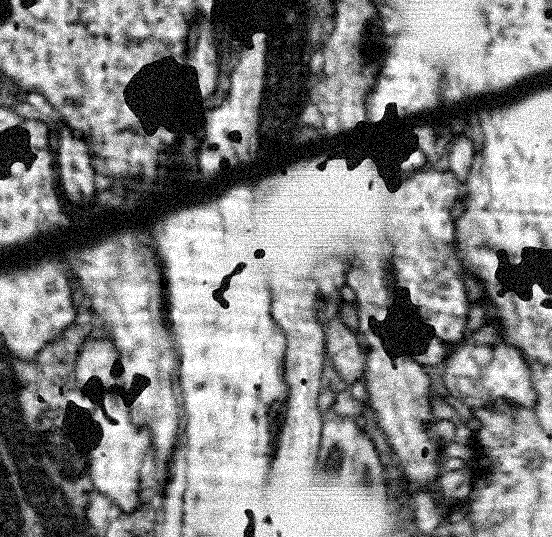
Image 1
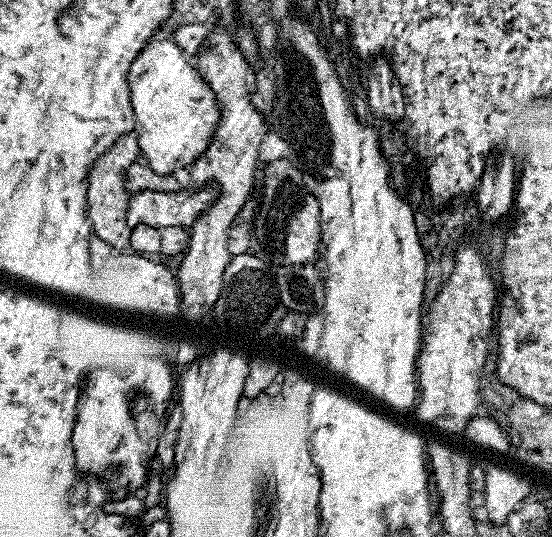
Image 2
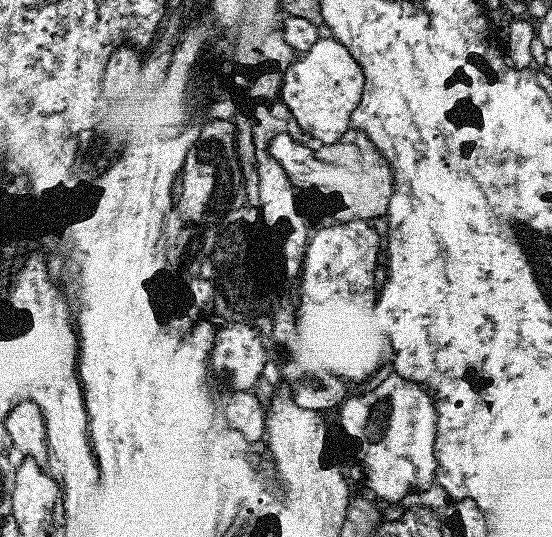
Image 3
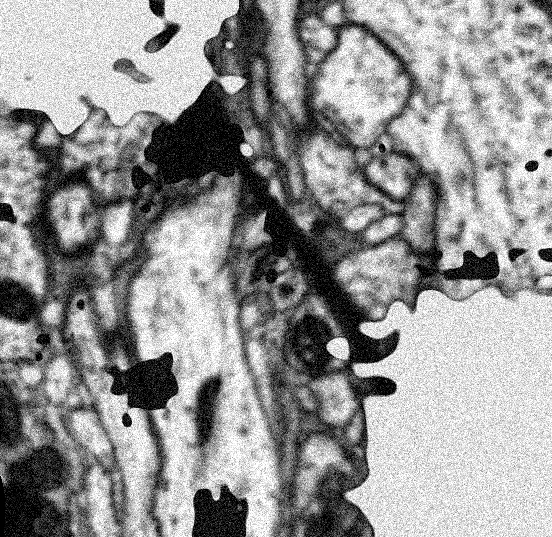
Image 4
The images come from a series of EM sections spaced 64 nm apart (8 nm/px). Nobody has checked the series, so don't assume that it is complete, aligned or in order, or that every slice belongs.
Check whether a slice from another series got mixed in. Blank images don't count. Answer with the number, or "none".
none

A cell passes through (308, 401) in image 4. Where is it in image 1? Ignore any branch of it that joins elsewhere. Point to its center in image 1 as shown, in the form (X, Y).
(344, 405)

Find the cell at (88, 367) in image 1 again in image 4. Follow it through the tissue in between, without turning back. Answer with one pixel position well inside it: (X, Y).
(92, 434)

